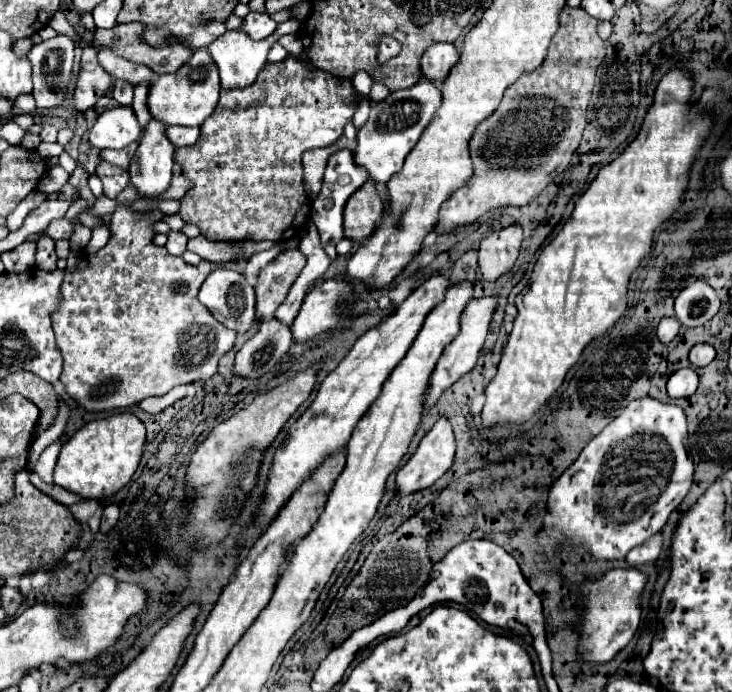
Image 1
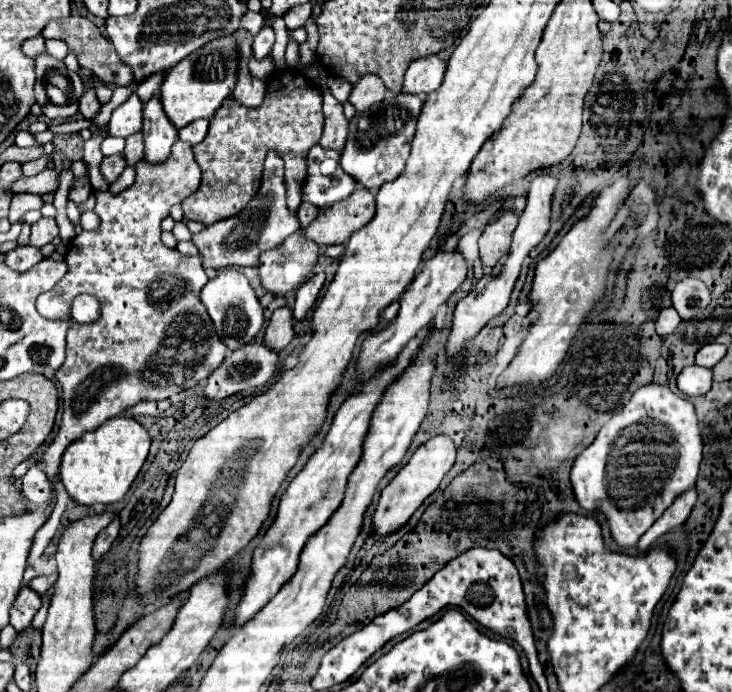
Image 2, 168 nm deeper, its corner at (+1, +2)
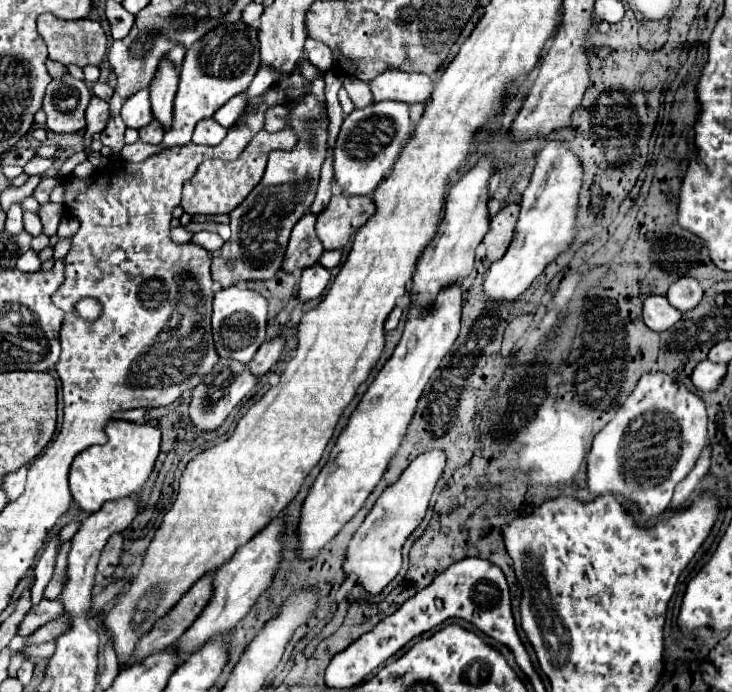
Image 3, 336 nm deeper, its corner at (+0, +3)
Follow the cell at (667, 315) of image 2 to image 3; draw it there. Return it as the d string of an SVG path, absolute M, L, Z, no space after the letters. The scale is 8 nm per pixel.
M649 295L643 303L643 321L649 329L661 333L671 329L681 319L681 311L675 309L667 297L663 295Z

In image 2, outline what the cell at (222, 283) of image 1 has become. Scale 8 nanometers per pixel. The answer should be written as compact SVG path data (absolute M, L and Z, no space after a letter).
M224 268L216 278L208 280L208 284L202 288L200 302L206 306L216 332L222 336L222 340L228 344L228 348L238 348L244 342L250 342L262 328L264 316L260 302L246 280L244 274L240 274L236 268Z

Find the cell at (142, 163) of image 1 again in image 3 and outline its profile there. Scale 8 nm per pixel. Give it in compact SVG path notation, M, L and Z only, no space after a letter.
M163 57L149 89L151 89L153 115L163 123L165 131L167 127L171 127L171 111L177 87L179 87L179 69L167 57Z

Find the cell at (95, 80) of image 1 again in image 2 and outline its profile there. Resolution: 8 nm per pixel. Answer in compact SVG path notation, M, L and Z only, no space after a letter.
M86 88L84 94L82 94L82 100L80 100L80 112L86 120L94 118L94 114L98 114L100 110L100 102L96 98L96 90L94 88Z

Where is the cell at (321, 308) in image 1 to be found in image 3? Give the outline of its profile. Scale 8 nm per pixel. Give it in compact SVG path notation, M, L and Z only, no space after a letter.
M315 263L315 267L307 267L307 269L303 271L303 275L301 275L299 297L301 297L303 301L317 299L317 297L325 291L329 279L331 279L331 273L329 273L323 265Z

